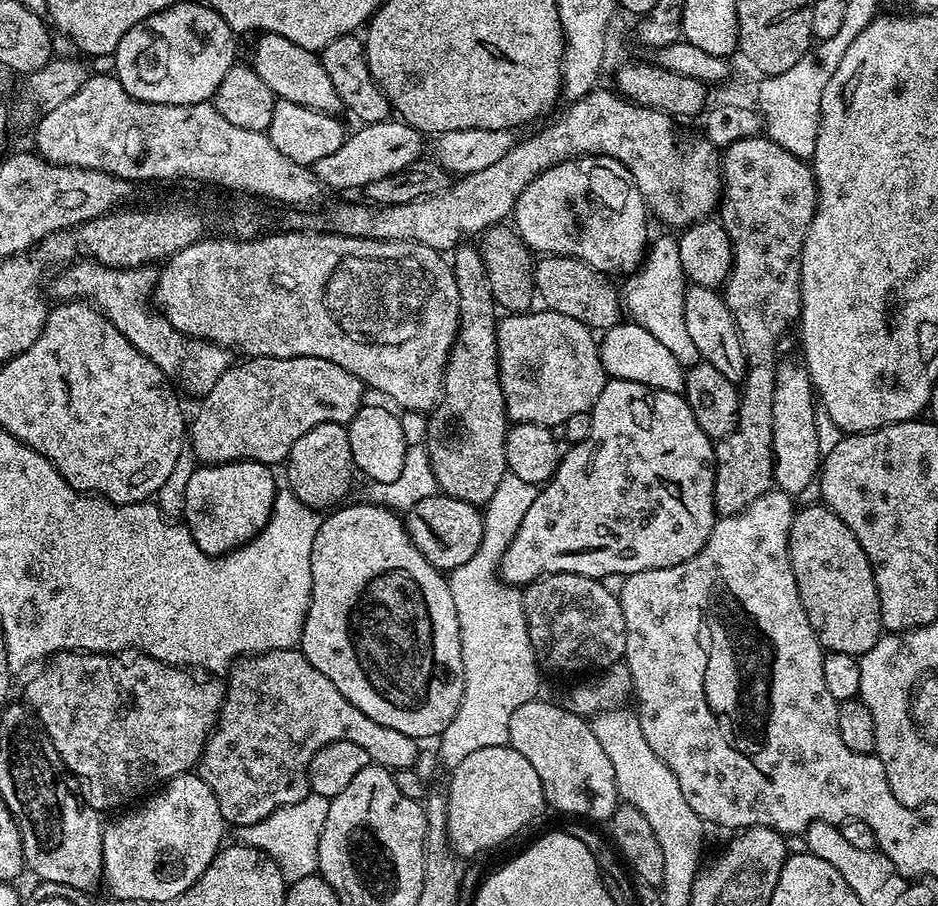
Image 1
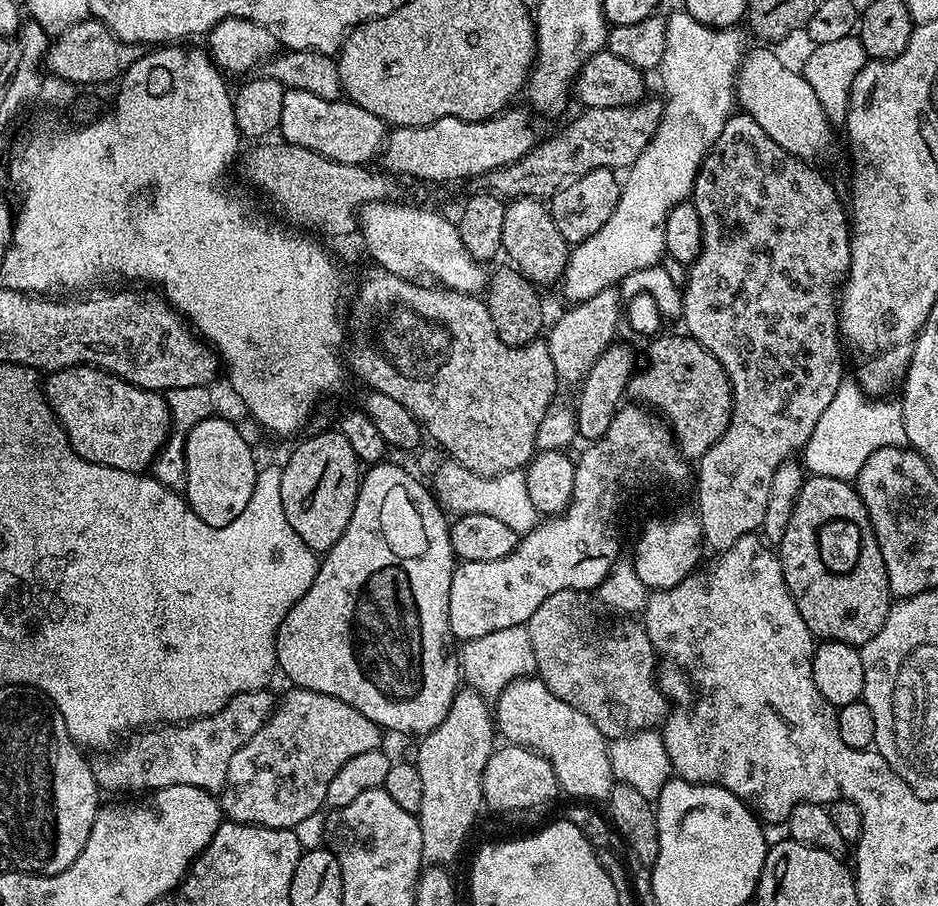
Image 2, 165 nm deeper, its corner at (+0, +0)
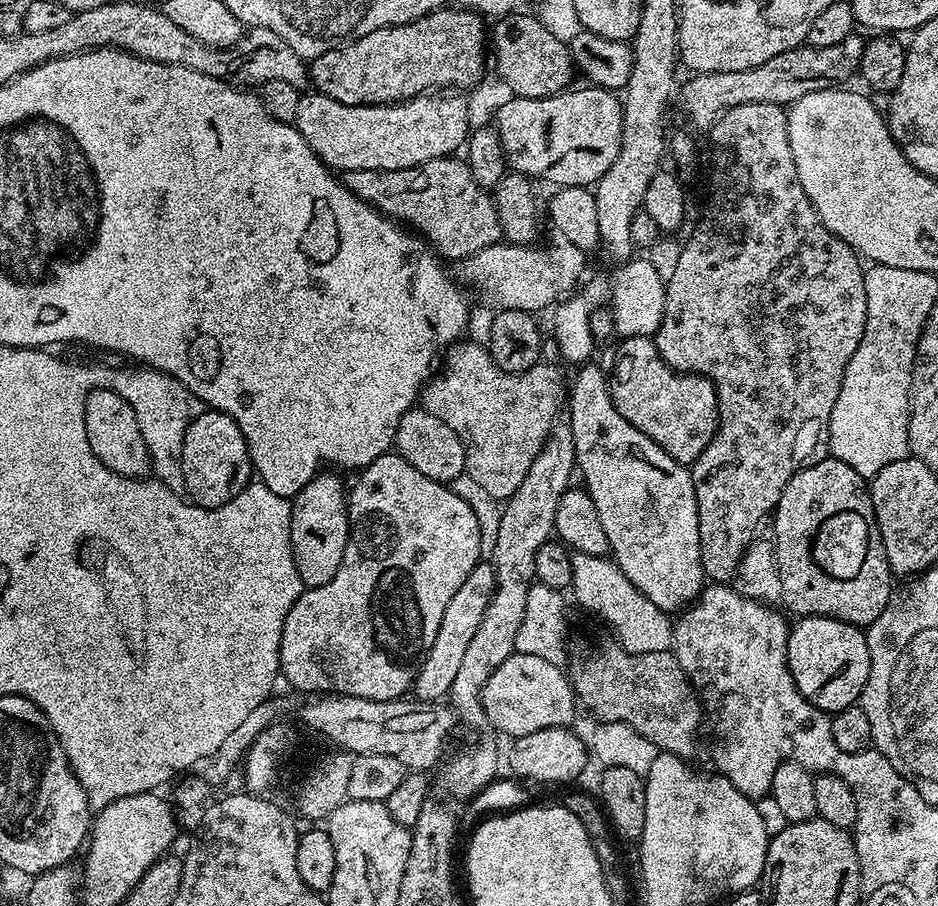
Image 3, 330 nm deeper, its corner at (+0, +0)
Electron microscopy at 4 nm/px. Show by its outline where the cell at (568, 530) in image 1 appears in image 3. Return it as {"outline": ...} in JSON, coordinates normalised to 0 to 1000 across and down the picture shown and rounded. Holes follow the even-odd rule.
{"outline":[[[520,620],[509,623],[505,629],[501,629],[497,642],[488,647],[488,656],[484,656],[484,660],[480,660],[475,668],[475,678],[471,678],[471,691],[467,691],[467,700],[463,700],[463,709],[443,742],[441,768],[445,774],[469,775],[481,765],[484,748],[488,745],[488,734],[501,713],[501,704],[505,704],[505,699],[510,696],[510,687],[514,687],[514,678],[528,652],[529,632]]]}

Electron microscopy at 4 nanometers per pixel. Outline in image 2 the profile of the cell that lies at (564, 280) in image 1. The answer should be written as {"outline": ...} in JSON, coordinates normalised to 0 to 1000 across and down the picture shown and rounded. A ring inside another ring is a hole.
{"outline":[[[553,216],[550,221],[538,224],[538,240],[535,244],[534,272],[536,281],[542,281],[548,296],[561,308],[566,309],[571,316],[588,313],[598,308],[606,292],[606,279],[608,277],[607,262],[602,260],[598,248],[591,245],[588,231],[579,220],[569,216]]]}

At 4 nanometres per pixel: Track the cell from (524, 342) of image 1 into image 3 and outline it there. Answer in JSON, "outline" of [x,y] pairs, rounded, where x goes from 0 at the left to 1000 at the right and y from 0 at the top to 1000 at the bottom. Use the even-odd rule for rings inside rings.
{"outline":[[[487,377],[472,390],[471,405],[452,425],[446,442],[453,453],[463,457],[463,461],[475,466],[475,470],[480,470],[480,475],[488,479],[497,503],[495,514],[498,529],[503,529],[518,546],[537,554],[550,544],[552,536],[557,536],[561,519],[565,519],[580,485],[587,477],[590,468],[594,467],[593,449],[596,446],[598,449],[599,446],[597,411],[588,402],[575,400],[560,411],[541,412],[523,397],[523,392],[515,379],[495,379]]]}

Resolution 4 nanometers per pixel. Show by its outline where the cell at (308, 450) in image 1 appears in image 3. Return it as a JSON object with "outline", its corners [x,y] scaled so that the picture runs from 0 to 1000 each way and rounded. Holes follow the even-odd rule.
{"outline":[[[354,519],[342,520],[317,547],[310,549],[311,566],[309,567],[309,603],[318,638],[325,649],[348,647],[360,625],[365,625],[365,611],[369,611],[371,602],[371,550],[369,534],[357,525]]]}

